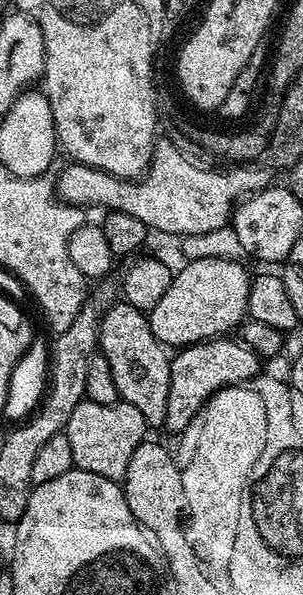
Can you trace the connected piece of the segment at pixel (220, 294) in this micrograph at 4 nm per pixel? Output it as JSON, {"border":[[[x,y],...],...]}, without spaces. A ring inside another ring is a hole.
{"border":[[[192,258],[185,263],[186,267],[175,273],[168,292],[156,303],[156,308],[148,311],[150,327],[155,336],[167,348],[193,346],[196,342],[209,342],[212,338],[226,336],[230,329],[241,327],[247,317],[248,292],[250,291],[251,271],[241,266],[241,261],[233,258]]]}

